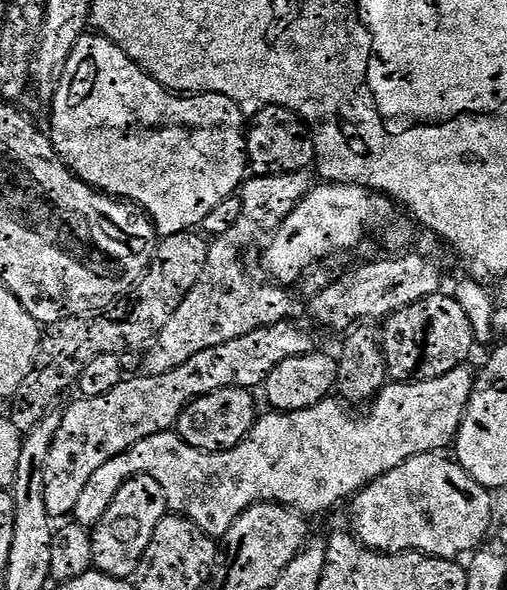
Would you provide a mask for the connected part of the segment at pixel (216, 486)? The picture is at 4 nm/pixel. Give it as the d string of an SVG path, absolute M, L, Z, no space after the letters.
M464 364L453 368L453 372L445 372L445 376L424 382L392 381L371 399L364 414L350 414L347 411L350 409L339 400L319 402L313 408L304 410L267 412L264 418L262 415L256 421L244 442L231 450L222 450L216 454L206 454L204 450L185 444L175 432L154 434L130 446L121 456L113 456L109 464L101 464L101 468L97 468L93 476L89 476L89 484L85 484L85 488L81 488L81 496L77 496L74 521L80 526L94 528L109 508L113 496L117 496L123 483L132 474L153 476L153 480L157 480L157 484L161 484L165 492L168 507L176 515L197 524L197 528L216 540L226 536L232 524L257 502L276 502L279 506L298 510L304 516L319 514L338 502L346 503L364 486L368 486L382 474L388 474L403 462L408 462L413 456L446 451L446 446L448 449L454 443L475 387L477 374L469 367L470 365Z

